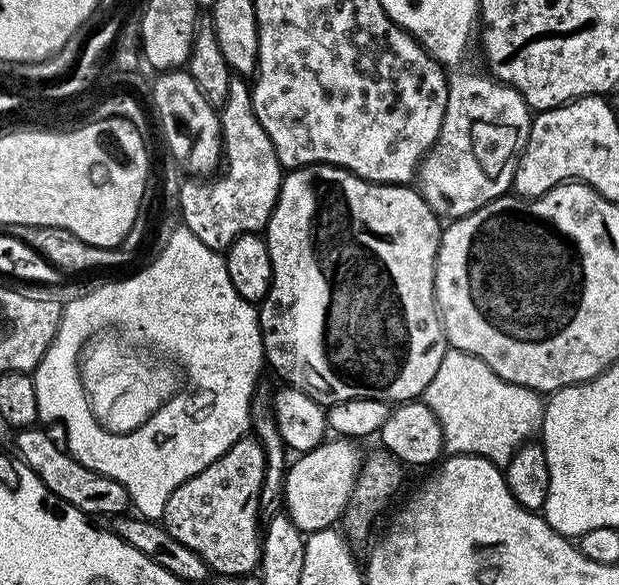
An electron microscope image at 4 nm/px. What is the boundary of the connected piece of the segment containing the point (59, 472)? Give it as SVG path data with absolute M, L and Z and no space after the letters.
M22 428L17 431L18 450L21 461L25 462L35 474L42 478L53 494L62 502L72 504L83 514L114 514L122 516L131 509L130 494L126 491L125 482L117 482L111 478L105 478L103 474L97 474L95 470L89 470L84 464L80 464L61 445L58 446L39 428Z

